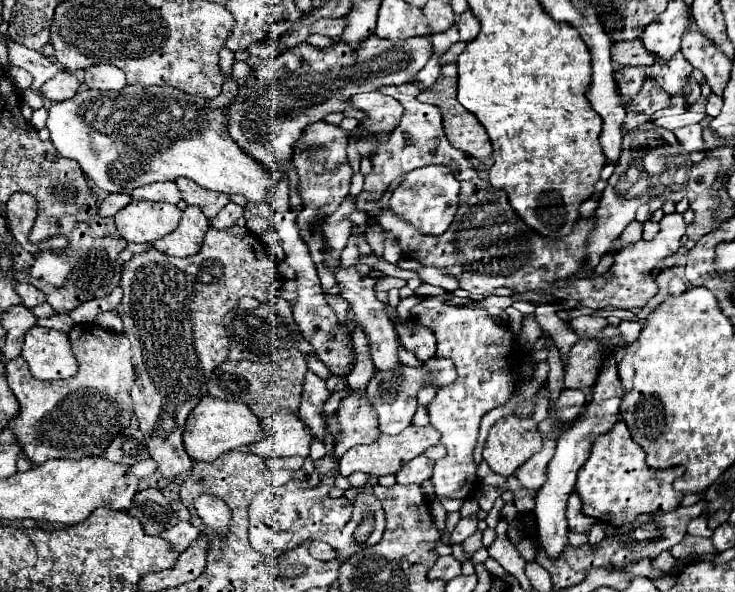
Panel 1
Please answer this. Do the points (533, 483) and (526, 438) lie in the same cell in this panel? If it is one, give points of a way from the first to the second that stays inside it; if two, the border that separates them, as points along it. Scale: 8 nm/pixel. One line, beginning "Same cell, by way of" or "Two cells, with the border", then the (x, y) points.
Two cells, with the border (514, 474), (521, 466), (524, 466), (524, 463), (528, 462), (528, 459), (532, 458), (532, 455), (535, 455), (542, 449), (544, 437)

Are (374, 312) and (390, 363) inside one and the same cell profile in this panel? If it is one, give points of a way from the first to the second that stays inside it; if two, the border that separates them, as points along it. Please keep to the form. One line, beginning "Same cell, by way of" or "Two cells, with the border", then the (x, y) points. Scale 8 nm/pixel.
Same cell, by way of (382, 321)

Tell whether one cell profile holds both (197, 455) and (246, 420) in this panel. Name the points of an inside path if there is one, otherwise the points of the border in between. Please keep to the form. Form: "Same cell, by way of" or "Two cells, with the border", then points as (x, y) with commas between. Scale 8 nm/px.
Same cell, by way of (222, 446)

